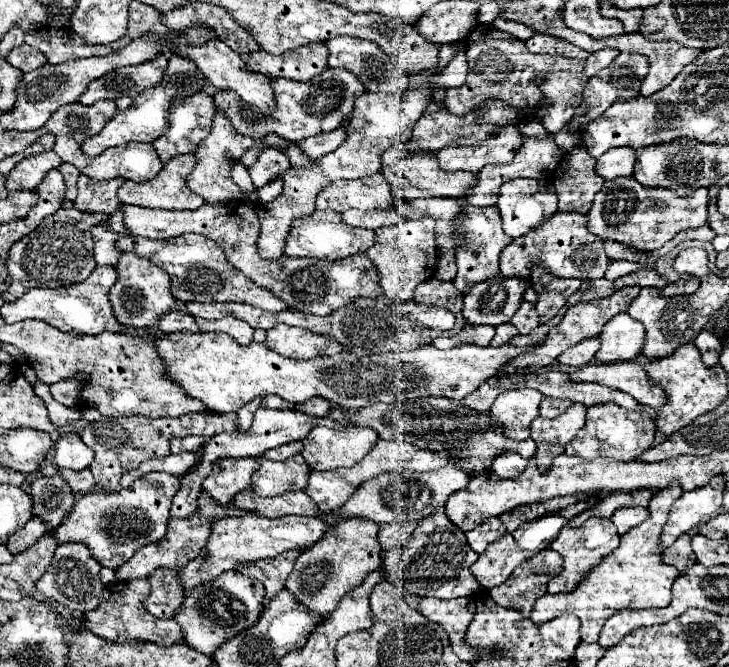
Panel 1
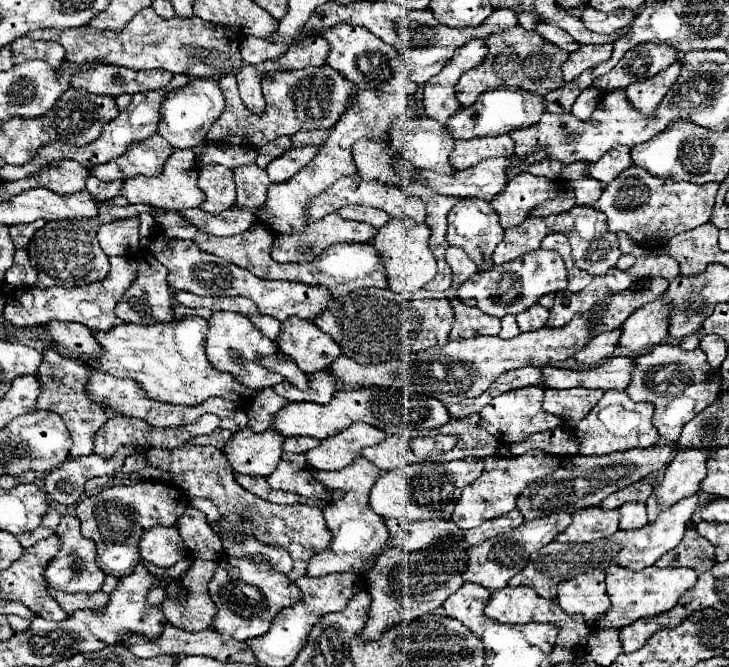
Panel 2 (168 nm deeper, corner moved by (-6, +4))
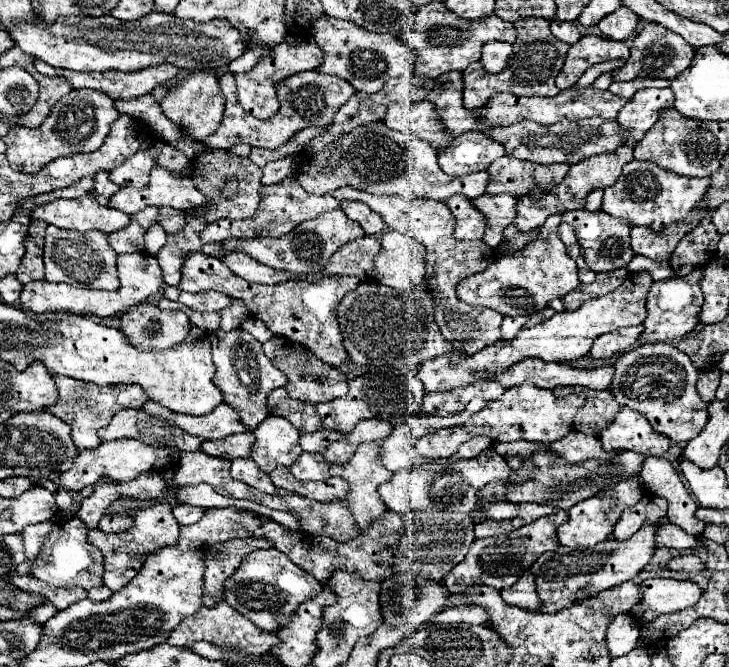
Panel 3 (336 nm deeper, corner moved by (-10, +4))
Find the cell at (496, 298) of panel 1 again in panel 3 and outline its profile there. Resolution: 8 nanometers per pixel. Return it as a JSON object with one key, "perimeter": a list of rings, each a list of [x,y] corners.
{"perimeter":[[[560,214],[550,216],[542,226],[540,236],[530,244],[526,244],[522,250],[494,260],[484,272],[476,276],[460,280],[456,288],[458,298],[466,304],[492,308],[502,316],[520,316],[520,314],[530,316],[546,308],[550,300],[564,298],[570,290],[574,290],[580,284],[580,280],[576,262],[568,256],[566,246],[558,236],[558,226],[562,222],[560,218],[562,218]]]}

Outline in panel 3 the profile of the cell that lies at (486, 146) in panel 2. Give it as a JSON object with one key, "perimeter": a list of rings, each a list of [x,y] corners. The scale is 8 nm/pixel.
{"perimeter":[[[480,132],[460,134],[438,154],[440,168],[452,176],[464,176],[486,170],[496,158],[504,156],[504,146],[488,140]]]}

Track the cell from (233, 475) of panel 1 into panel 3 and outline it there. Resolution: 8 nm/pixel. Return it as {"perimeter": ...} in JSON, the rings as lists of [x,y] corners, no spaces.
{"perimeter":[[[268,416],[264,422],[260,422],[260,426],[254,432],[256,442],[252,448],[250,458],[266,472],[270,474],[274,468],[278,466],[292,466],[292,460],[296,460],[302,454],[302,446],[300,446],[300,432],[298,428],[294,428],[286,418],[282,416]]]}

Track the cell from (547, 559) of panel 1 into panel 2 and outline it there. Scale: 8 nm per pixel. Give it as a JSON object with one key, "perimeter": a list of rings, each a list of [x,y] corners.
{"perimeter":[[[700,494],[688,496],[680,502],[676,502],[674,506],[670,506],[668,510],[664,510],[658,518],[656,524],[646,524],[638,530],[618,530],[616,534],[612,534],[610,538],[604,540],[596,540],[590,544],[562,544],[562,542],[550,542],[544,548],[540,548],[538,552],[532,552],[526,568],[522,572],[518,572],[508,586],[530,586],[536,590],[538,596],[542,598],[556,598],[556,584],[560,580],[568,580],[574,576],[574,568],[576,566],[588,566],[588,568],[600,568],[606,570],[608,562],[610,564],[620,564],[620,566],[628,566],[632,570],[642,570],[646,566],[652,566],[662,554],[670,552],[672,548],[676,548],[684,536],[684,530],[694,514],[694,510],[700,504]]]}

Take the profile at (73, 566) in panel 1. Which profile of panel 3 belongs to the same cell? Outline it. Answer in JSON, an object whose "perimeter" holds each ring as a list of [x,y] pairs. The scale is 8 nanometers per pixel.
{"perimeter":[[[70,518],[64,524],[60,524],[58,528],[54,528],[42,548],[40,554],[36,556],[36,560],[30,566],[30,576],[48,582],[48,584],[56,584],[56,586],[80,586],[84,590],[94,588],[94,586],[102,586],[100,580],[100,572],[102,572],[102,556],[98,552],[98,548],[92,548],[92,544],[86,542],[86,524],[80,518]]]}

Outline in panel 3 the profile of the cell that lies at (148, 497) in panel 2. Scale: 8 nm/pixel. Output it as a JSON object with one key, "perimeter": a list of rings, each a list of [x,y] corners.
{"perimeter":[[[154,504],[148,508],[140,508],[134,516],[136,516],[136,528],[132,528],[132,532],[104,534],[98,528],[94,528],[94,530],[88,530],[88,536],[86,536],[86,540],[102,552],[102,558],[104,558],[102,580],[104,580],[104,586],[108,586],[112,592],[122,590],[140,572],[140,568],[144,566],[150,554],[154,554],[164,546],[176,546],[180,538],[180,526],[176,524],[172,516],[172,506],[168,504]]]}

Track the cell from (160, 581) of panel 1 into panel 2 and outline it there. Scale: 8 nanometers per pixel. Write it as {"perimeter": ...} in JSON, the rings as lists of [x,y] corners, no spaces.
{"perimeter":[[[196,558],[192,566],[178,576],[184,598],[168,596],[162,602],[162,612],[166,620],[174,626],[180,626],[188,632],[208,630],[216,614],[216,606],[208,596],[208,580],[214,576],[216,562]]]}

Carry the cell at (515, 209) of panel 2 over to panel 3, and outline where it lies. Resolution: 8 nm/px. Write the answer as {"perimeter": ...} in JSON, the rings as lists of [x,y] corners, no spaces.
{"perimeter":[[[480,196],[472,200],[472,206],[486,216],[488,228],[484,232],[484,242],[490,248],[500,244],[500,236],[506,226],[516,218],[516,198],[514,196]]]}

